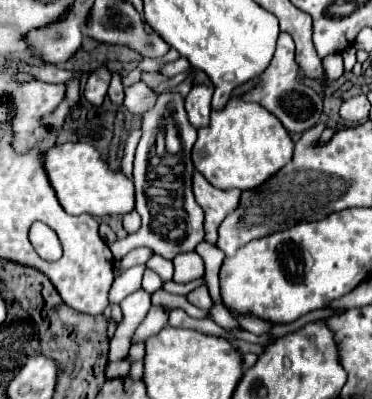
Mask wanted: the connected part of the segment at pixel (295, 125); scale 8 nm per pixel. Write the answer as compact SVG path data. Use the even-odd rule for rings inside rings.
M281 32L277 38L277 48L275 48L275 54L273 54L269 66L257 78L255 86L249 92L241 94L239 98L261 104L265 110L269 110L271 114L275 114L279 118L279 122L285 126L285 130L301 134L301 132L313 128L319 122L321 112L323 112L321 96L311 86L303 84L301 80L303 78L299 76L299 66L295 64L295 44L289 34Z

